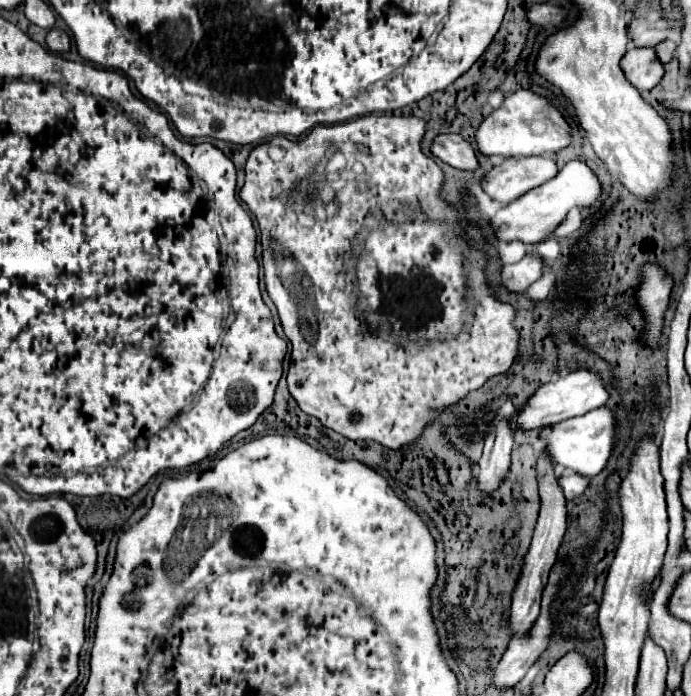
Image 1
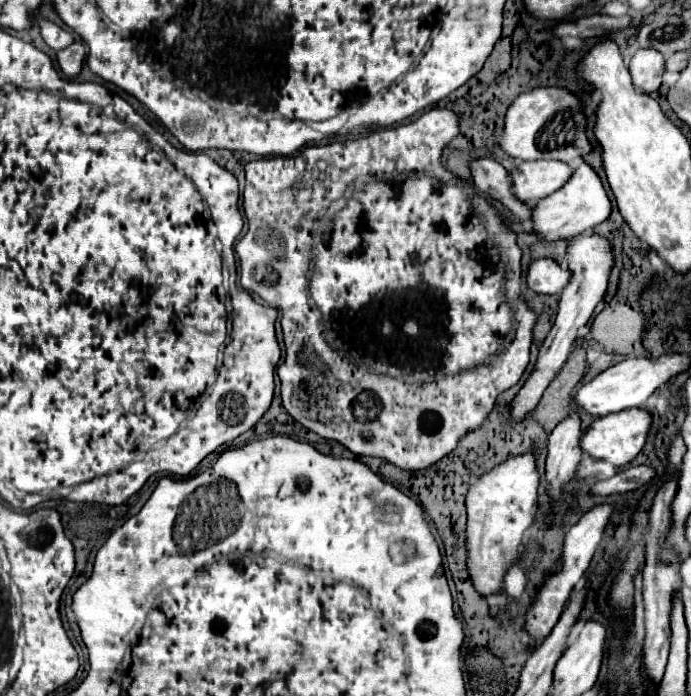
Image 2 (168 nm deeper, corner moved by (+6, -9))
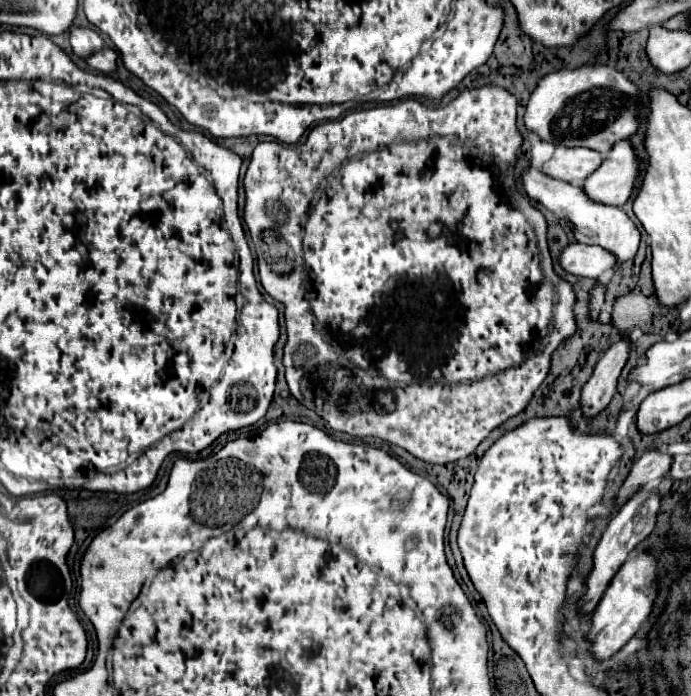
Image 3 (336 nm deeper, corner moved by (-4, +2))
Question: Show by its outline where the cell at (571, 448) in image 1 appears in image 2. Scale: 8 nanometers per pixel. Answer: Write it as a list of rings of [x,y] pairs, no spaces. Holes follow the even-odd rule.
[[[631,408],[631,410],[621,410],[615,414],[607,414],[601,418],[595,418],[587,432],[579,440],[579,448],[583,454],[589,454],[595,460],[603,460],[613,464],[615,468],[623,468],[629,464],[643,448],[647,432],[651,426],[651,414],[641,408]]]

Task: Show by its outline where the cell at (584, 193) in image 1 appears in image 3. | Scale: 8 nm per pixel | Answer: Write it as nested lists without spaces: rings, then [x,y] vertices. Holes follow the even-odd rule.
[[[619,141],[611,153],[605,157],[603,165],[583,181],[589,197],[595,201],[605,201],[605,205],[623,207],[631,197],[631,191],[639,177],[637,153],[631,141]]]

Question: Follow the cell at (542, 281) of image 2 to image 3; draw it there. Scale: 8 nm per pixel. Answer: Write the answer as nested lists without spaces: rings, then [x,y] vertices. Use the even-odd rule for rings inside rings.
[[[571,243],[561,253],[561,265],[573,275],[601,279],[615,271],[617,257],[599,245]]]

